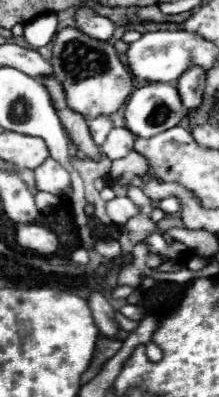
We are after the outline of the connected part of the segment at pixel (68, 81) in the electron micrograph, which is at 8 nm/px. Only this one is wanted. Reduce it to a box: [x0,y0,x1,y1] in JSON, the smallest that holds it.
[52,27,132,119]

